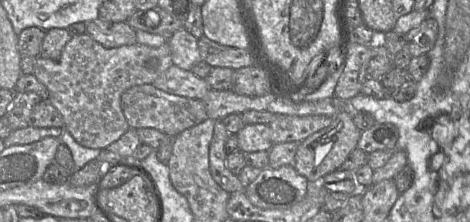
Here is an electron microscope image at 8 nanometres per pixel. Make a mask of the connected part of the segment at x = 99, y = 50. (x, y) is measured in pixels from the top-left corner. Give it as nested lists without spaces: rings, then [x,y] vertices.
[[[84,33],[71,38],[59,60],[37,57],[33,74],[47,87],[48,100],[62,115],[64,128],[80,145],[101,150],[130,129],[121,108],[122,94],[133,86],[153,84],[172,65],[168,42],[159,47],[136,43],[105,48]]]

